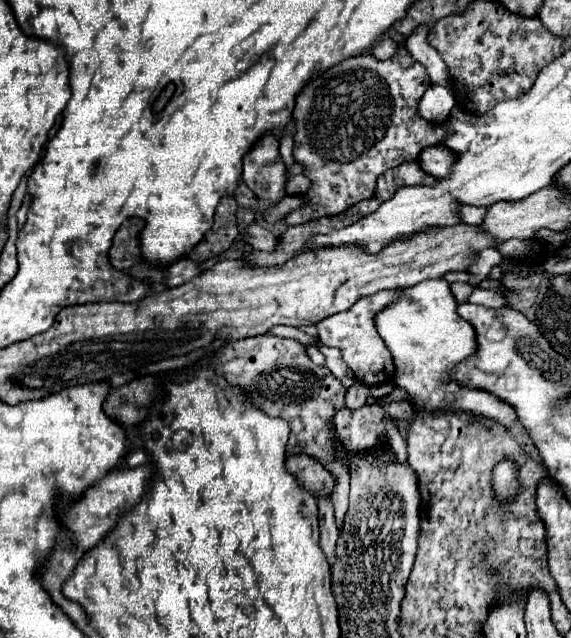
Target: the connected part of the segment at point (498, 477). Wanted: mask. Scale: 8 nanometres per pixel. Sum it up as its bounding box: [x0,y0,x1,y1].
[493,460,519,502]

